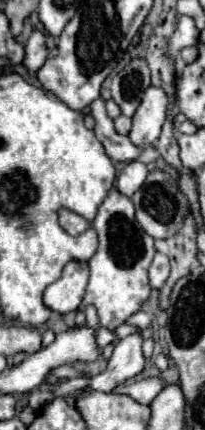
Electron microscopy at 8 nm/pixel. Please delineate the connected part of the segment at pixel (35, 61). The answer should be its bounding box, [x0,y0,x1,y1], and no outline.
[23,31,49,77]

